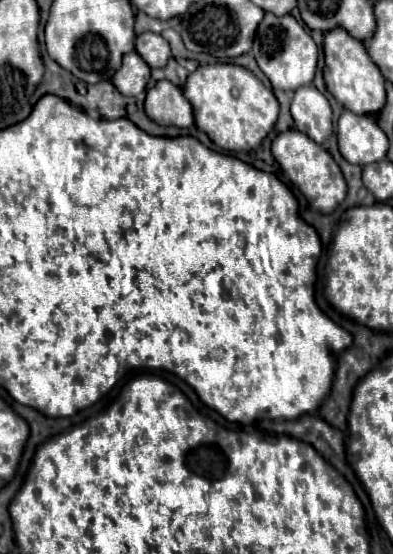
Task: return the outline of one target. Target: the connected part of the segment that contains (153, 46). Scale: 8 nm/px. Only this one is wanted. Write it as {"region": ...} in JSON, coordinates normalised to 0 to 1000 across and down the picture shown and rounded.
{"region":[[[359,60],[349,63],[349,96],[369,106],[379,121],[420,121],[435,103],[430,78],[405,60]]]}

